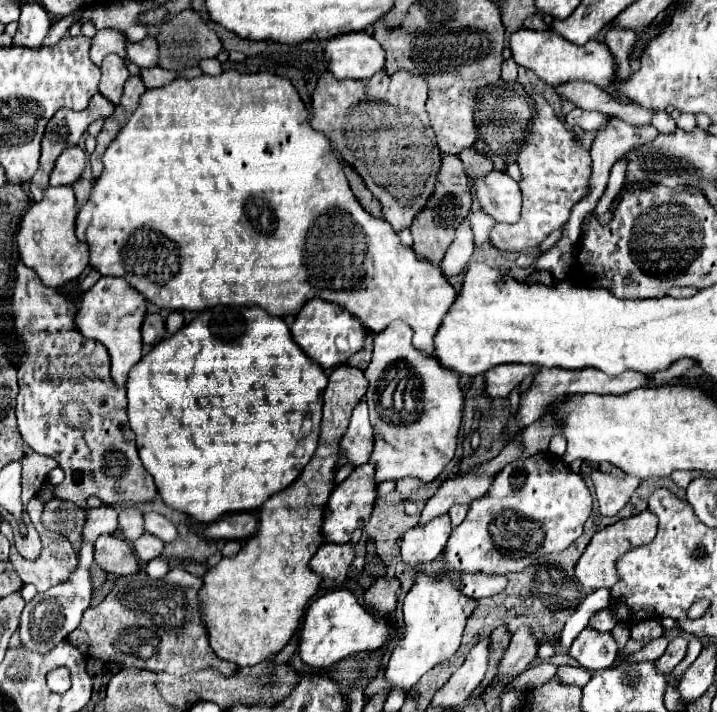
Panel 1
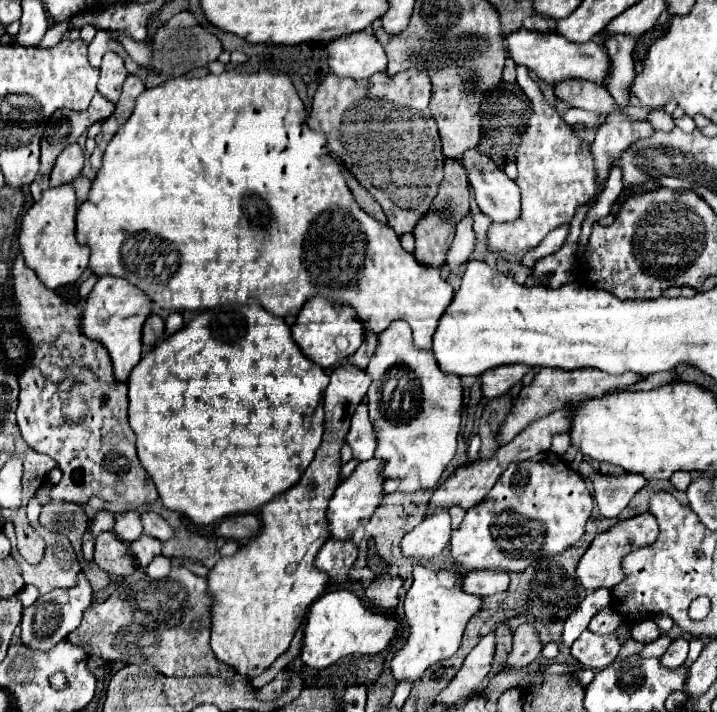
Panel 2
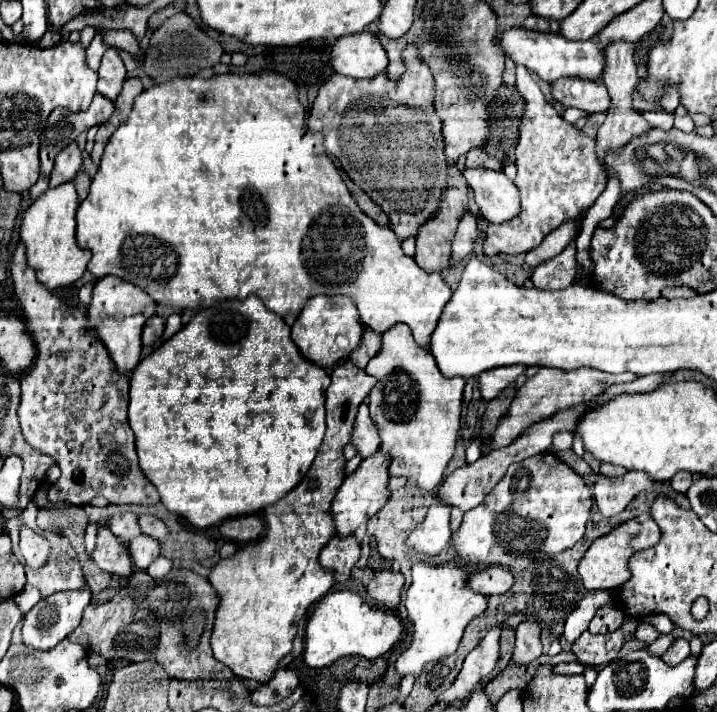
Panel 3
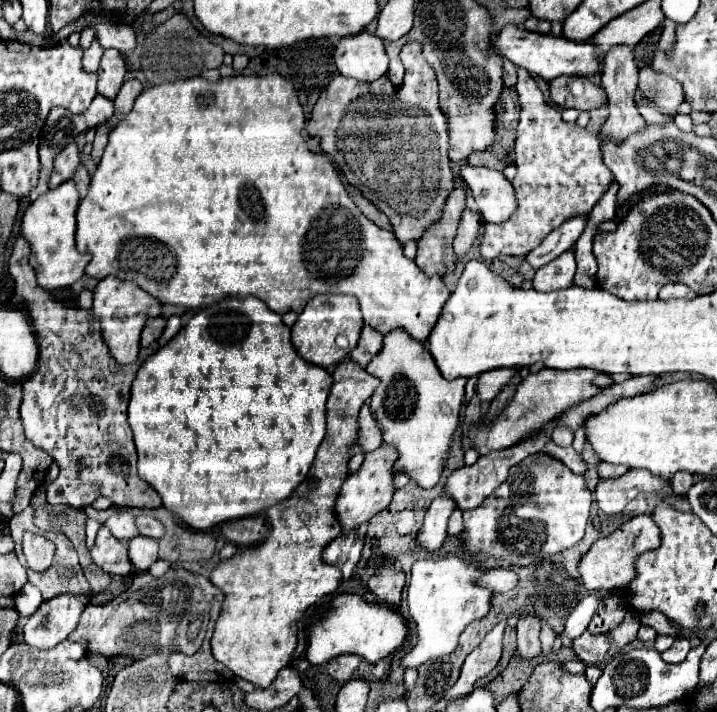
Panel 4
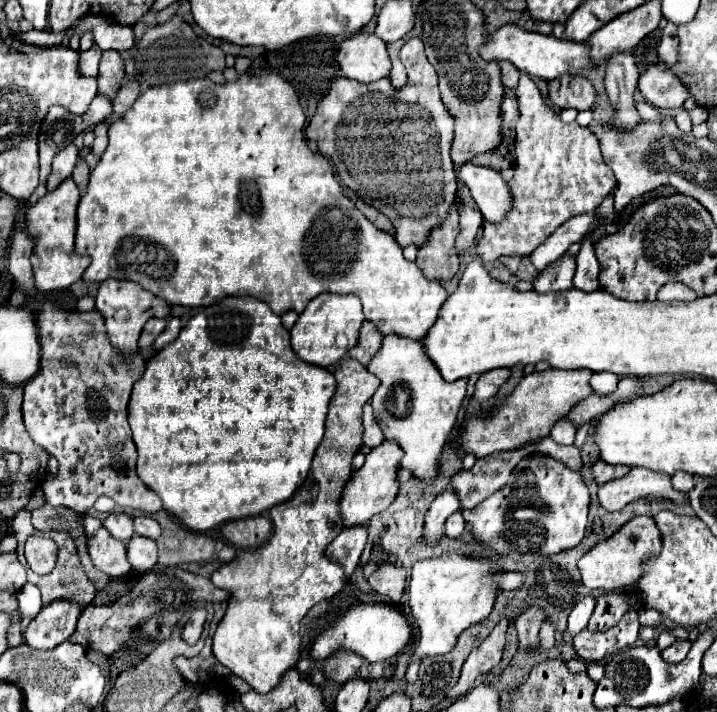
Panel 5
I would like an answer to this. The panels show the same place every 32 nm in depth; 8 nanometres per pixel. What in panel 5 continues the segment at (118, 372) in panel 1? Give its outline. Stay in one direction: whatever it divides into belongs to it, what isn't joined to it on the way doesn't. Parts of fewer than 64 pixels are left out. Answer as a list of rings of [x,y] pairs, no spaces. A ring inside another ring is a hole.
[[[104,280],[100,284],[98,296],[96,296],[96,310],[106,318],[106,330],[108,330],[108,338],[110,342],[118,348],[118,350],[136,350],[138,348],[138,338],[140,332],[144,328],[144,324],[150,318],[168,318],[172,304],[150,294],[148,290],[144,290],[140,284],[130,282],[130,280]]]

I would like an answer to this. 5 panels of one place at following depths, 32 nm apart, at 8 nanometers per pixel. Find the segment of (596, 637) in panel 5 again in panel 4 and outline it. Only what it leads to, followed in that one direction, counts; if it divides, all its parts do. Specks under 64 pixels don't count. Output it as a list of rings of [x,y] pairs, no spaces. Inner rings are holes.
[[[628,610],[618,628],[606,634],[590,634],[584,630],[578,638],[574,638],[572,648],[578,654],[578,660],[584,664],[606,664],[606,660],[612,660],[626,644],[636,640],[638,628],[638,614],[634,610]]]

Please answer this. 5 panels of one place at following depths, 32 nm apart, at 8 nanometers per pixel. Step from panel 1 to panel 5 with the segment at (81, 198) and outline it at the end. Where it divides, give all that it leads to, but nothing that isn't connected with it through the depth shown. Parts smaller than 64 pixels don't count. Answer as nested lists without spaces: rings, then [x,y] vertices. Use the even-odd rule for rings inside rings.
[[[80,158],[80,160],[78,160],[78,164],[76,164],[76,168],[74,168],[74,172],[72,172],[72,178],[76,180],[76,184],[78,184],[78,190],[80,190],[82,194],[86,192],[88,176],[90,176],[88,164],[86,164],[86,160],[84,160],[84,158]]]

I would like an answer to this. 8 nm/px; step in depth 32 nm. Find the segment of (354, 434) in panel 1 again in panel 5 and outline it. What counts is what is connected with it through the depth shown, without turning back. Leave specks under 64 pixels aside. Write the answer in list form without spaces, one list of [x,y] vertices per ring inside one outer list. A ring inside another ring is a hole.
[[[366,402],[366,406],[364,406],[364,446],[376,448],[378,444],[382,444],[382,440],[384,440],[384,436],[382,436],[380,424],[374,418],[370,402]]]

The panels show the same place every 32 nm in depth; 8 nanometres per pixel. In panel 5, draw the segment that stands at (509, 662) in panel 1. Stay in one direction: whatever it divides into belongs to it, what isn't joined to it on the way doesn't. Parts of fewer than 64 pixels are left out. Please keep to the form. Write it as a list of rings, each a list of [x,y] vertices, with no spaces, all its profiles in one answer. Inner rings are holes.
[[[528,606],[514,618],[514,626],[518,630],[518,640],[520,640],[522,650],[538,648],[540,644],[538,632],[544,620],[546,620],[546,612],[538,606]]]

